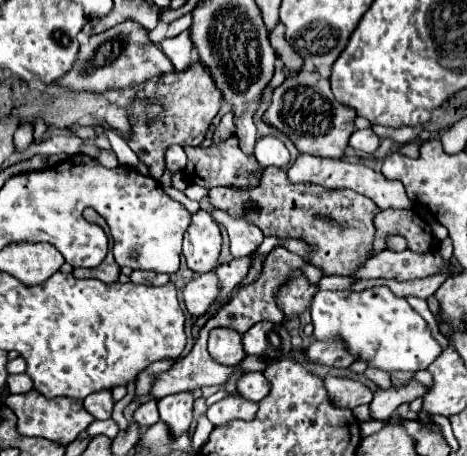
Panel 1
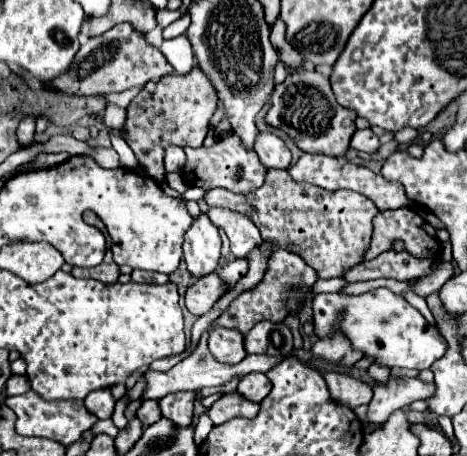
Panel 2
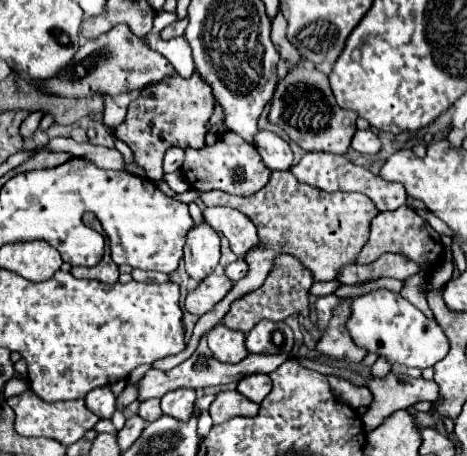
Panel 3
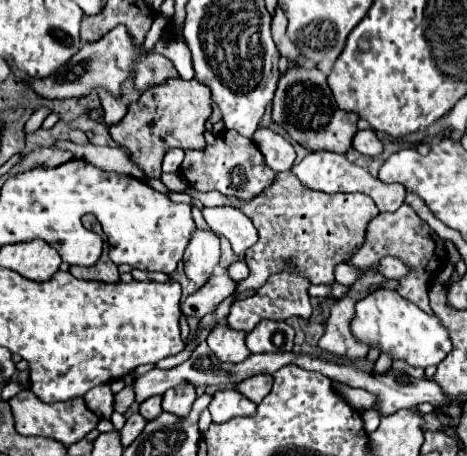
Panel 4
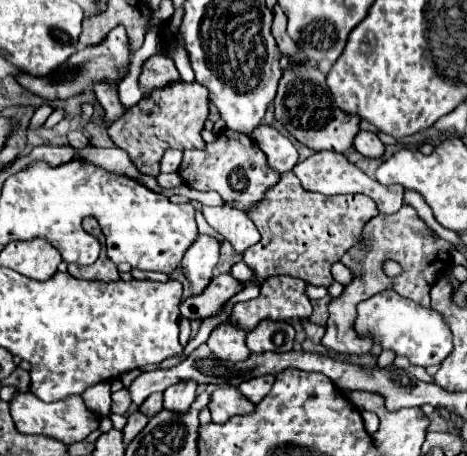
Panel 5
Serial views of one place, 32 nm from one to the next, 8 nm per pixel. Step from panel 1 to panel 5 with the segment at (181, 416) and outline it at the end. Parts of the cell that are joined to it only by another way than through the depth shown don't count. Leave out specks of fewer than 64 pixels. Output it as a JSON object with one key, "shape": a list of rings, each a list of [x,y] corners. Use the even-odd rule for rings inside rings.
{"shape":[[[190,380],[184,384],[174,384],[164,392],[164,408],[170,412],[186,414],[194,398],[196,398],[196,384],[192,384]]]}

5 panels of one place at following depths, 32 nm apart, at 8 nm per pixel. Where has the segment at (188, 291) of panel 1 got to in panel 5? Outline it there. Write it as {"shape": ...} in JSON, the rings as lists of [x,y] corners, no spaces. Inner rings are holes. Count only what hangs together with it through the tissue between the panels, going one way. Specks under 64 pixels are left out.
{"shape":[[[218,274],[204,288],[202,294],[186,298],[180,306],[180,312],[184,318],[204,320],[208,316],[214,316],[222,308],[222,304],[240,290],[242,290],[242,282],[234,280],[230,274]]]}

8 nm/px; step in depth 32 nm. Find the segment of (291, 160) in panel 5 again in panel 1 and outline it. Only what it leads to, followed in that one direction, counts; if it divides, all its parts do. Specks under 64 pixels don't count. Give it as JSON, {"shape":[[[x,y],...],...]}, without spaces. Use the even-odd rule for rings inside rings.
{"shape":[[[264,136],[256,142],[256,160],[260,168],[268,168],[268,166],[284,168],[290,162],[290,154],[278,138]]]}

